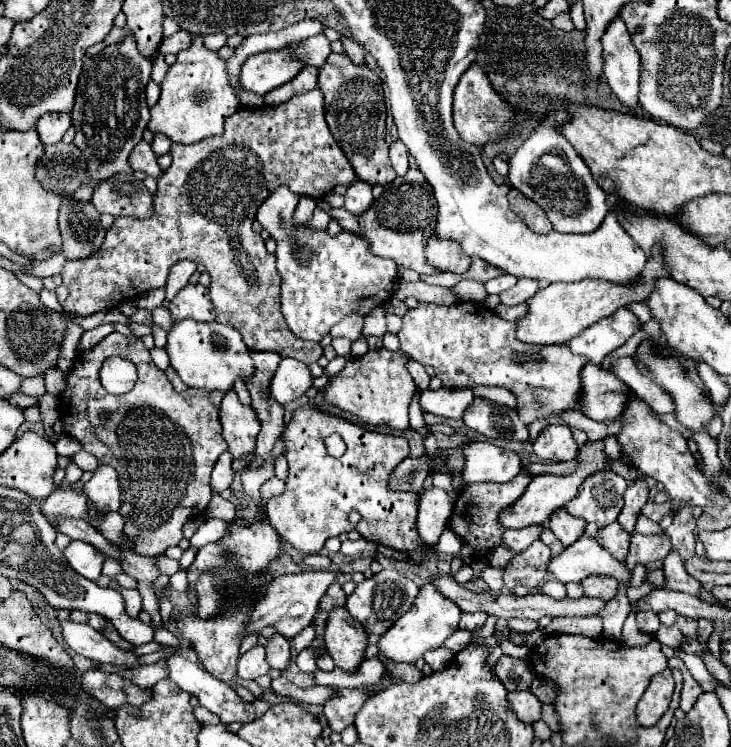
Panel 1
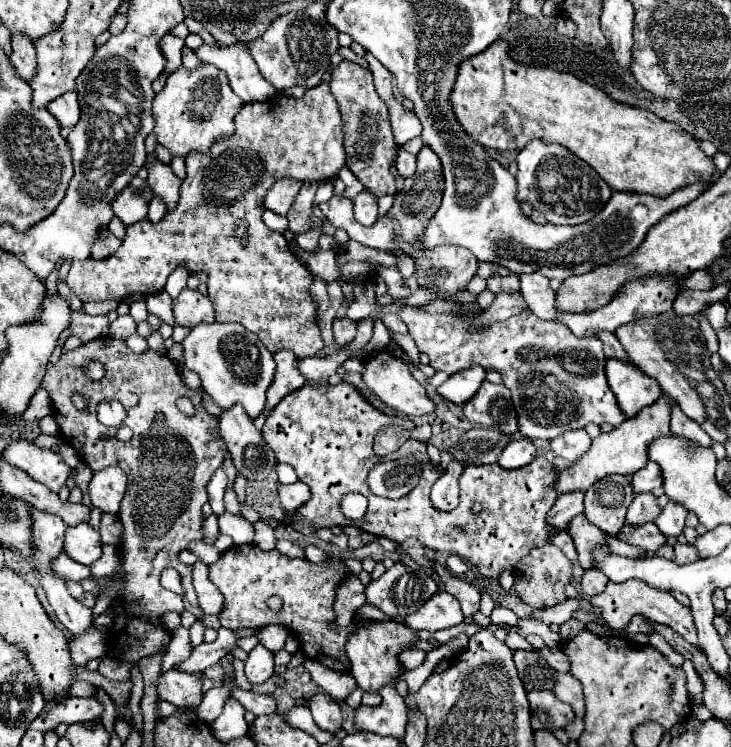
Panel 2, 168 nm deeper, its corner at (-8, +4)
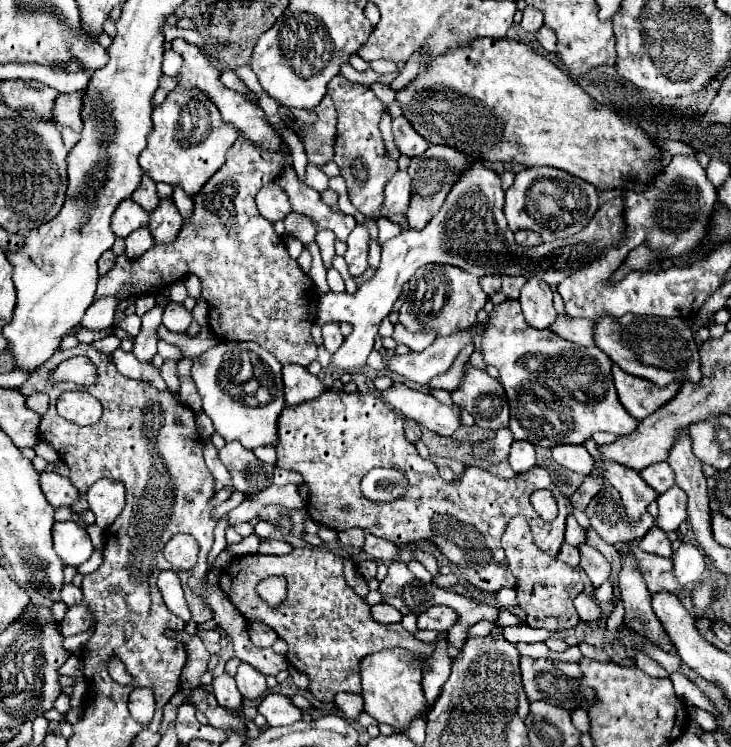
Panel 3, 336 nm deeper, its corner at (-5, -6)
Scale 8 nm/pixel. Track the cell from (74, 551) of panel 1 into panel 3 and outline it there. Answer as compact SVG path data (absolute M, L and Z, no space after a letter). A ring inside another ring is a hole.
M72 520L54 522L52 536L54 536L54 550L64 560L64 564L80 566L94 552L94 546L90 542L88 532Z

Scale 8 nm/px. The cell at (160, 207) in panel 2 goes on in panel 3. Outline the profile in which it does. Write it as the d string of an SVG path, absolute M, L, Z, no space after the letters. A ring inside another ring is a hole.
M140 228L126 238L126 256L130 260L140 258L148 248L152 248L152 236L148 236L146 228Z

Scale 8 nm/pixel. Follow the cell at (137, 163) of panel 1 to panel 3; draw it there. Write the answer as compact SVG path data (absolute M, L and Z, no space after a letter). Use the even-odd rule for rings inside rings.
M160 200L158 208L150 214L150 234L154 238L154 244L170 244L176 240L178 232L182 228L182 216L172 200Z

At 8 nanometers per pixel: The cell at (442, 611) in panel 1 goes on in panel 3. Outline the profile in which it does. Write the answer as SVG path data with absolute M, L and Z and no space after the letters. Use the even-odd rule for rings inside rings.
M436 604L418 616L418 630L446 632L456 624L456 620L458 620L458 614L452 608Z

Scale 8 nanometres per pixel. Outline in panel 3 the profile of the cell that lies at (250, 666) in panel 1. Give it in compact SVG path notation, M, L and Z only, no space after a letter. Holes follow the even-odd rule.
M242 662L236 672L236 686L244 698L256 700L266 694L266 676L250 664Z

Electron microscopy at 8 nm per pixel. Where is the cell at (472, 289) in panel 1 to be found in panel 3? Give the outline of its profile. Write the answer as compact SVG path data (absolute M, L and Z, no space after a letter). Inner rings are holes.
M502 276L502 292L506 292L508 298L518 300L520 288L524 286L526 278L524 276Z

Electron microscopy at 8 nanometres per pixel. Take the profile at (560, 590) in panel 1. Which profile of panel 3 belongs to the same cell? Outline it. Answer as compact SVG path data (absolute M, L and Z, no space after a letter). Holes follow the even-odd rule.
M588 594L576 596L574 604L576 604L576 610L578 610L578 614L584 622L592 622L592 620L598 620L602 616L602 610L600 610L598 602Z

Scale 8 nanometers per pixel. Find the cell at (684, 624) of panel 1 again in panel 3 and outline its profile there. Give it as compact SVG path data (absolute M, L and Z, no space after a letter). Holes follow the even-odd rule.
M632 546L630 554L636 558L636 566L642 572L642 576L646 580L646 588L652 594L660 592L660 590L670 590L670 592L678 594L680 584L676 584L676 578L672 576L672 560L670 558L642 552L638 546Z

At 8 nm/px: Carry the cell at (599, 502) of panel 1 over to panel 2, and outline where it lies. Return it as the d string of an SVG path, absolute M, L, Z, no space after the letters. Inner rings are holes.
M607 476L585 492L585 516L609 536L625 524L625 514L633 502L633 488L627 476Z

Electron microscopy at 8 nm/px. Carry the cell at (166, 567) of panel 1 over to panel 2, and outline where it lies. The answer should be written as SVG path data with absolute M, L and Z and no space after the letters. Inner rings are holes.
M203 562L193 564L193 584L195 584L195 592L197 592L201 610L205 614L219 614L223 598L221 598L219 590L207 578L207 564L203 564Z

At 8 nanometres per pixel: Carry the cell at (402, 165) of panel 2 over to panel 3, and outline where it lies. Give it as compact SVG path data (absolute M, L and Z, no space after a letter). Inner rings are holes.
M396 172L396 176L384 188L384 204L380 216L386 218L390 214L406 214L410 204L410 176L408 172Z

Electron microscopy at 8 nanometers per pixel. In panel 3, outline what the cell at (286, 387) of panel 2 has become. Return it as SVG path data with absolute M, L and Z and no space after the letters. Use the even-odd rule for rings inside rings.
M288 364L288 366L284 366L282 374L284 374L286 400L290 406L316 400L322 392L326 392L326 386L318 380L318 376L310 374L306 368Z

